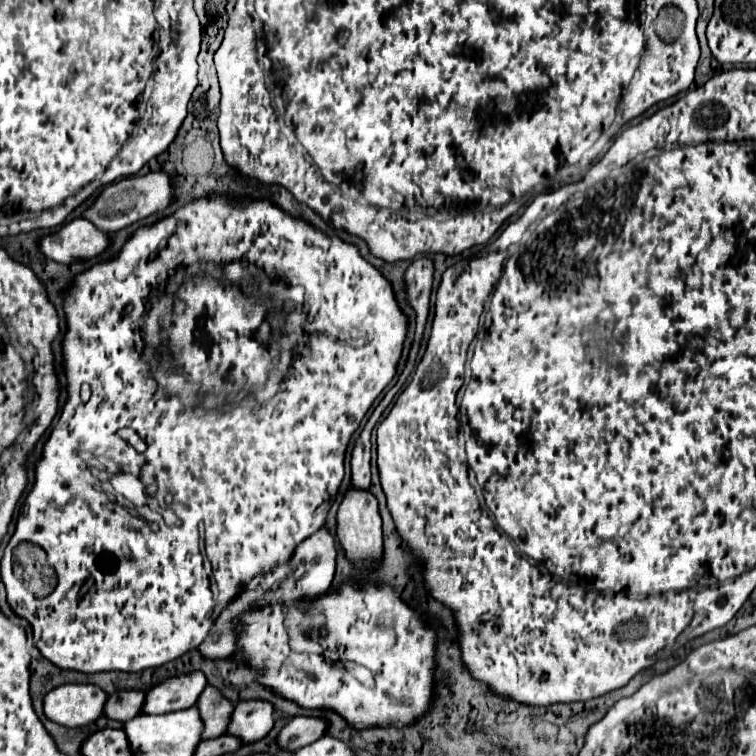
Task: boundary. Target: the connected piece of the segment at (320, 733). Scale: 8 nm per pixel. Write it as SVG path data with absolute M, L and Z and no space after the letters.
M297 716L287 722L287 726L279 732L279 744L289 750L299 750L319 738L325 736L327 722L319 716Z

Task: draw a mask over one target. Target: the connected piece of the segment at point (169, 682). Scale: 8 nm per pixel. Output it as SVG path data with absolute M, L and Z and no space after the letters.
M191 672L175 678L167 678L165 682L151 688L145 696L145 714L165 714L183 708L195 706L203 688L207 686L205 674Z

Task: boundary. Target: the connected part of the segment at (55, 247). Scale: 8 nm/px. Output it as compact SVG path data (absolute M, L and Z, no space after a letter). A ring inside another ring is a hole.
M75 218L59 228L59 232L39 238L37 248L49 260L71 264L75 260L89 260L99 256L109 242L109 236L97 230L91 222Z

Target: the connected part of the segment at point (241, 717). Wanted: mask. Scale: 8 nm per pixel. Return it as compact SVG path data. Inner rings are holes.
M243 700L235 706L229 734L239 736L243 742L265 738L275 726L273 704L267 700Z

